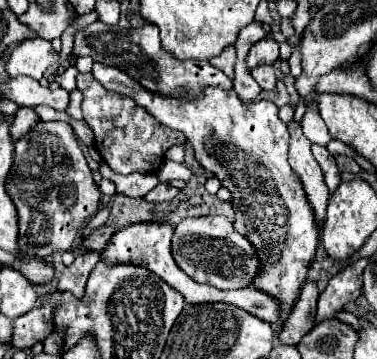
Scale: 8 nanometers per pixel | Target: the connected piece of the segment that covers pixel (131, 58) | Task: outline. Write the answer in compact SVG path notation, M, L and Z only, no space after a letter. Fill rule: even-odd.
M93 22L87 30L77 32L73 54L91 56L95 62L117 66L125 70L133 80L137 80L143 88L151 92L167 94L179 86L201 88L201 86L219 86L223 90L231 88L231 80L217 68L213 68L207 60L179 60L171 56L159 42L159 28L147 22L137 30L121 30L115 26L107 26L103 22Z

